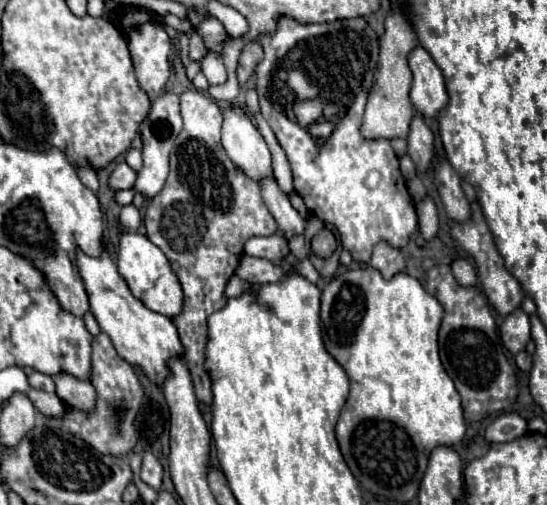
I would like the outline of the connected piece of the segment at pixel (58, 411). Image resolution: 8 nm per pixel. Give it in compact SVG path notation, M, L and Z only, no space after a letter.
M30 390L30 398L34 398L34 406L44 416L62 416L64 414L64 404L56 394L42 394L40 390Z

